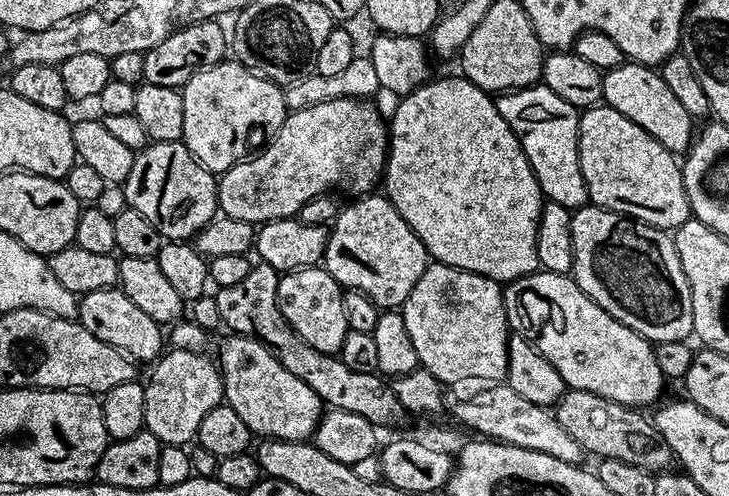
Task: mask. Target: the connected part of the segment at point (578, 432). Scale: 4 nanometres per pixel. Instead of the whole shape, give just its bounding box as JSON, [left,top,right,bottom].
[554,388,674,474]

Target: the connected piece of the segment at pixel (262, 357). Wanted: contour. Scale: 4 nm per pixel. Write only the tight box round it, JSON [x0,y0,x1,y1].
[218,334,322,441]

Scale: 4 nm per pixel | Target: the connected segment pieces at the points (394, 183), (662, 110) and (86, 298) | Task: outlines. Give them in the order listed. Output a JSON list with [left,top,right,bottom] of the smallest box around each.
[[382,75,542,282],[603,62,694,154],[78,286,166,362]]

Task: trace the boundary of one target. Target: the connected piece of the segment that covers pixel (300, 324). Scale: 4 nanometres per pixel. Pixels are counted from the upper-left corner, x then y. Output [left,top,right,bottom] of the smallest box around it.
[276,266,349,353]

